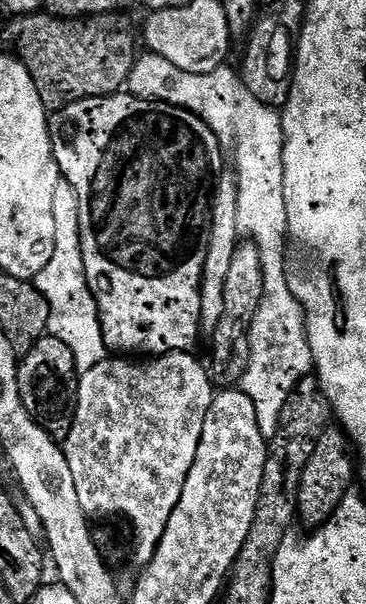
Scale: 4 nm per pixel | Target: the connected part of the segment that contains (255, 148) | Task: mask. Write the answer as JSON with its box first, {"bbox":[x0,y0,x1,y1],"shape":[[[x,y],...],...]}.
{"bbox":[128,53,314,421],"shape":[[[145,53],[134,63],[129,82],[128,94],[137,99],[153,99],[157,103],[170,103],[176,107],[187,109],[195,113],[215,133],[215,137],[226,148],[233,147],[233,167],[237,177],[237,230],[246,240],[259,249],[259,257],[263,261],[263,277],[265,278],[265,299],[257,314],[255,330],[249,335],[249,364],[247,373],[241,378],[240,386],[251,397],[257,410],[257,416],[262,421],[276,421],[280,419],[283,409],[289,400],[289,394],[299,385],[301,379],[310,378],[314,370],[313,354],[309,338],[305,332],[305,313],[301,303],[291,293],[285,276],[287,262],[287,205],[283,197],[283,125],[279,122],[279,115],[274,108],[257,103],[241,82],[238,72],[226,65],[215,69],[206,75],[199,73],[183,73],[183,69],[175,69],[171,61],[152,53]]]}

